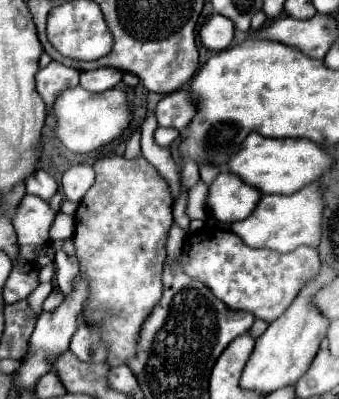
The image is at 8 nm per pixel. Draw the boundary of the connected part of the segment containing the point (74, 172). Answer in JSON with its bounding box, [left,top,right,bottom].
[61,165,95,203]

